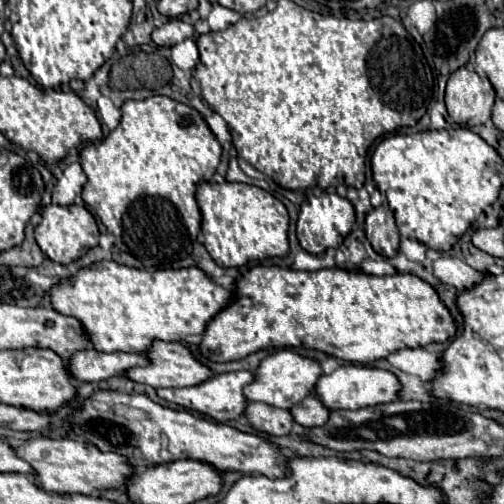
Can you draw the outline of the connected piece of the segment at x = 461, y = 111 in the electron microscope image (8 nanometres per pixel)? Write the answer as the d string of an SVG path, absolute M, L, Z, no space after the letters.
M459 67L451 73L445 91L445 105L449 117L457 125L483 125L491 119L491 107L495 101L495 89L483 81L475 71Z

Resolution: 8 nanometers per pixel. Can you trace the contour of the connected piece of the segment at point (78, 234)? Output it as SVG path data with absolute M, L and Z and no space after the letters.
M47 205L41 215L43 215L43 221L35 227L35 241L51 261L69 265L69 263L75 263L89 249L99 245L97 221L83 205L69 205L69 207Z

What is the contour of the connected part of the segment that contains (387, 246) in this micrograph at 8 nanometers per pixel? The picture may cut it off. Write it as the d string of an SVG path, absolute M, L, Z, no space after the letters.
M379 205L367 213L365 233L373 249L383 257L395 257L399 251L399 229L395 225L393 211L387 205Z

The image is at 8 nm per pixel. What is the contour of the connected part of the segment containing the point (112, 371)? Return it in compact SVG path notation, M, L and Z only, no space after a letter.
M87 347L69 359L71 375L79 381L107 381L141 365L149 365L145 355L101 353L95 347Z

